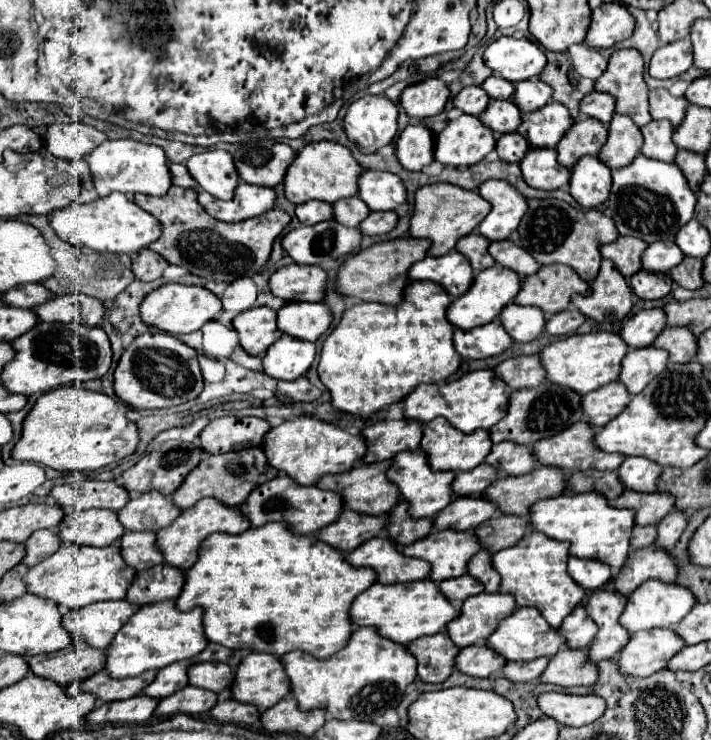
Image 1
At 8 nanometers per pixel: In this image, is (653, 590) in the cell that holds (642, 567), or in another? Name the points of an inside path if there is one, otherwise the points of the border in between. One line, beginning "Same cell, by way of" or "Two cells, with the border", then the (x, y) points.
Two cells, with the border (627, 598), (636, 587), (639, 587), (646, 581), (674, 582)

